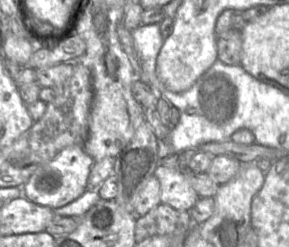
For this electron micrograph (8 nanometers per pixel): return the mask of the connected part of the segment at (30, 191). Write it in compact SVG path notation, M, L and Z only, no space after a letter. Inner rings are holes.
M83 145L68 146L58 152L54 158L40 165L32 173L26 183L22 186L23 196L36 204L47 206L52 209L62 207L79 198L88 189L88 177L94 163L95 160L86 153Z

